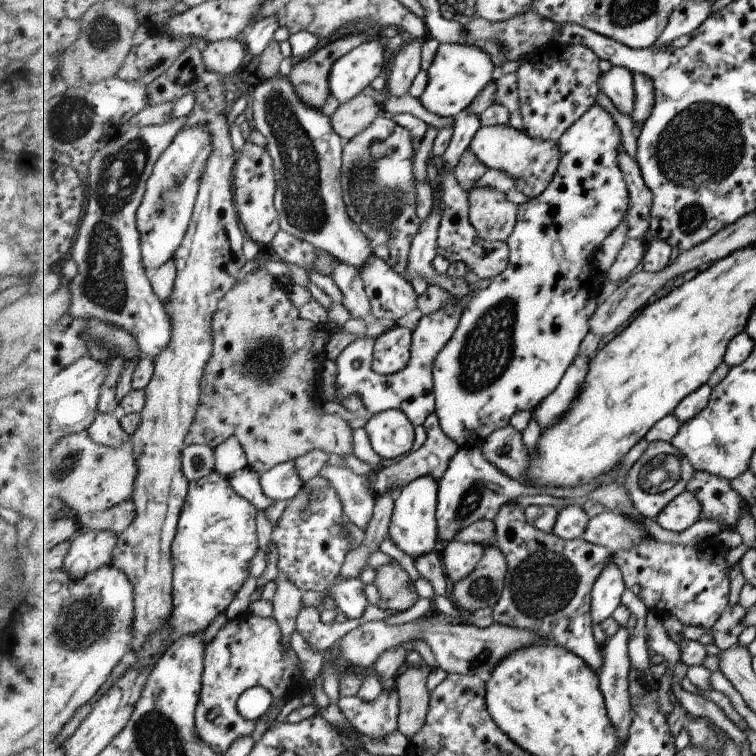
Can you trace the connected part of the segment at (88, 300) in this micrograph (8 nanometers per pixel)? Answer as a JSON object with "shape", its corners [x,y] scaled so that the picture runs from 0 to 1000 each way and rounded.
{"shape":[[[235,155],[213,165],[175,167],[168,175],[135,188],[119,214],[115,233],[118,275],[91,343],[94,418],[128,421],[140,426],[143,434],[169,437],[181,447],[189,472],[202,476],[226,455],[229,427],[190,353],[181,280],[208,212],[245,167],[247,155]]]}

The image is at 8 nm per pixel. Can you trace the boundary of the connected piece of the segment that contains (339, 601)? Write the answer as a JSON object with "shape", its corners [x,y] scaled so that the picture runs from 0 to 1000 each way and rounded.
{"shape":[[[446,762],[438,775],[438,787],[444,802],[458,812],[462,824],[475,823],[491,800],[483,788],[483,771],[475,765]]]}

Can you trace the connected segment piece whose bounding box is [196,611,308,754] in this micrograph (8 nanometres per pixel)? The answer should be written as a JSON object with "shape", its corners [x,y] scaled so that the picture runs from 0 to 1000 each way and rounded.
{"shape":[[[329,808],[320,810],[316,815],[303,819],[290,833],[282,847],[275,851],[271,864],[271,892],[265,918],[265,929],[259,935],[261,971],[271,984],[280,985],[288,996],[296,997],[303,987],[320,974],[331,974],[337,966],[339,954],[321,950],[316,942],[316,923],[335,909],[352,910],[365,925],[374,925],[377,931],[389,917],[403,918],[407,913],[401,884],[396,870],[385,857],[377,857],[377,839],[364,816],[341,816]]]}

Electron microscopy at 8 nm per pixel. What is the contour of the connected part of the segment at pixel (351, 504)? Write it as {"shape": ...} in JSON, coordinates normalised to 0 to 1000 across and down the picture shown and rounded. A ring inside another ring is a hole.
{"shape":[[[433,611],[423,627],[438,635],[446,647],[458,685],[483,704],[496,680],[499,667],[488,628],[475,630],[464,619],[454,615],[439,616],[438,611]]]}

